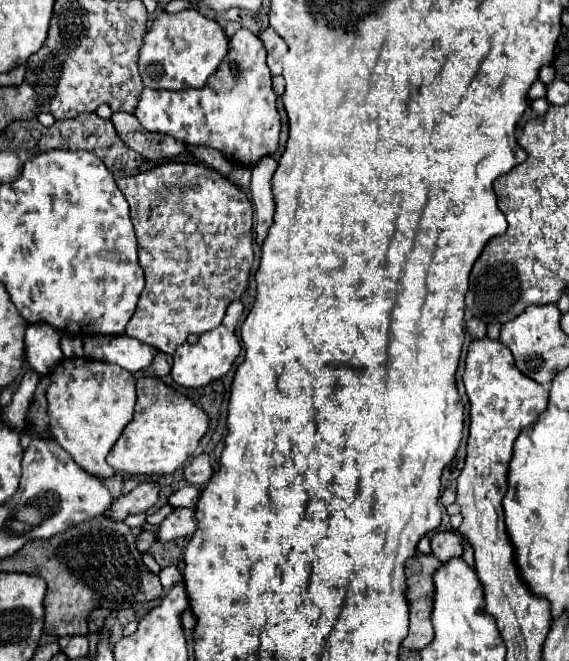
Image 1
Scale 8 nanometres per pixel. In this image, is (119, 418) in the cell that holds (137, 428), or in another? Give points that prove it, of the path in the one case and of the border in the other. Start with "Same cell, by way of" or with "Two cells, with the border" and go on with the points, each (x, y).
Two cells, with the border (115, 472), (115, 469), (108, 465), (106, 457), (124, 432), (126, 425), (134, 418), (134, 409), (137, 401), (137, 391), (135, 388), (137, 377)

